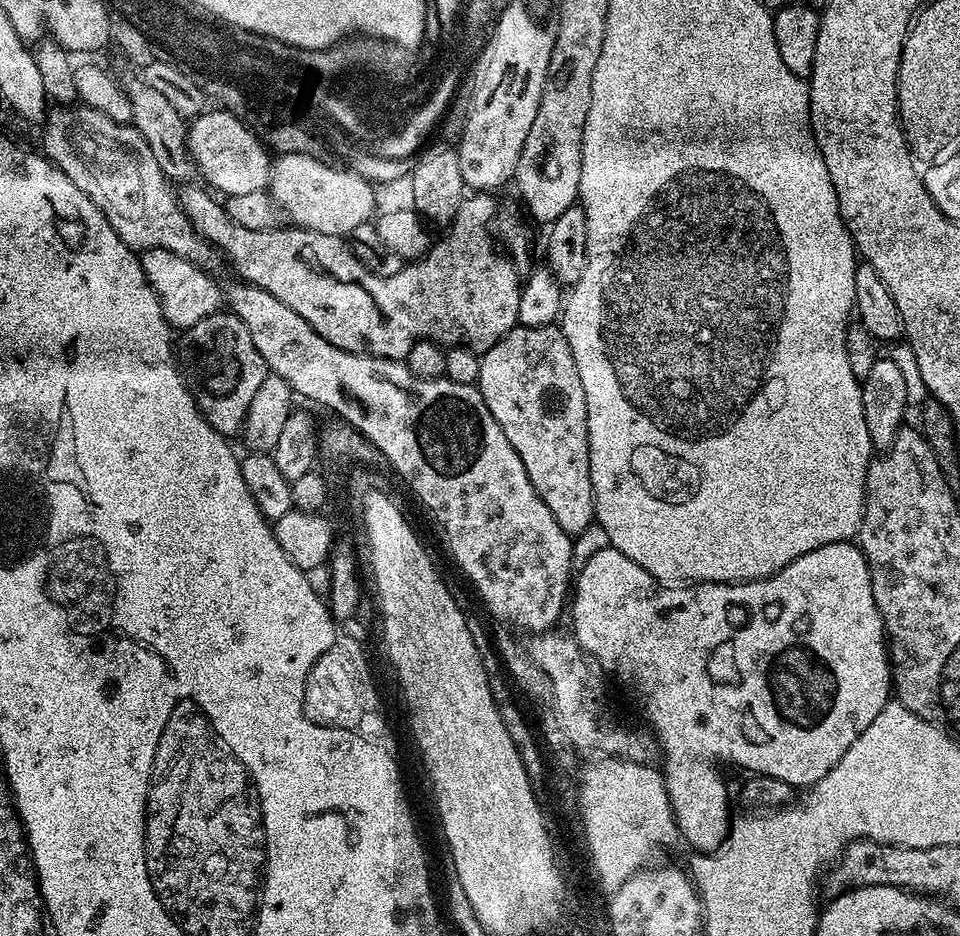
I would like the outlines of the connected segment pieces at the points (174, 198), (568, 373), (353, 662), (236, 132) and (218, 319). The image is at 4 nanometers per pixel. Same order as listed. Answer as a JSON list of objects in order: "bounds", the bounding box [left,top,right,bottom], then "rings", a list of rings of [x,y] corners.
[{"bounds":[42,102,225,274],"rings":[[[76,102],[49,107],[42,127],[43,155],[54,158],[54,163],[63,172],[71,173],[72,152],[76,152],[96,187],[99,206],[110,226],[114,226],[114,234],[118,234],[118,238],[122,238],[133,252],[139,254],[155,248],[170,250],[170,254],[178,254],[178,258],[200,265],[209,274],[216,274],[220,267],[225,267],[223,252],[209,240],[201,238],[190,218],[186,218],[180,197],[162,166],[158,166],[158,158],[154,158],[150,142],[146,142],[135,126],[114,122],[114,118],[106,118],[102,110]]]},{"bounds":[478,323,596,538],"rings":[[[550,323],[537,328],[523,326],[511,328],[494,347],[480,356],[478,387],[490,414],[494,414],[494,422],[498,422],[498,426],[502,426],[502,434],[506,434],[506,438],[510,438],[510,446],[514,446],[518,458],[522,458],[522,466],[526,466],[526,474],[530,478],[534,490],[538,490],[538,498],[542,498],[542,502],[546,502],[546,506],[550,506],[550,514],[554,514],[554,518],[558,518],[558,526],[562,526],[562,530],[566,530],[569,536],[573,538],[579,537],[579,532],[586,531],[596,520],[596,496],[592,493],[592,479],[590,478],[586,390],[582,390],[582,378],[578,378],[578,362],[574,362],[574,350],[570,350],[570,342],[566,342],[563,327]]]},{"bounds":[303,634,380,731],"rings":[[[348,634],[339,635],[311,667],[303,688],[303,716],[308,722],[324,729],[359,731],[366,718],[379,712],[380,696],[370,672],[372,668],[370,662],[362,662],[367,656],[360,656],[359,649],[348,642]]]},{"bounds":[188,110,273,197],"rings":[[[219,110],[202,112],[188,124],[188,155],[195,171],[204,175],[209,189],[224,192],[225,197],[265,191],[272,173],[273,157],[264,149],[264,140],[243,122],[234,113]]]},{"bounds":[174,310,270,438],"rings":[[[221,310],[194,322],[194,326],[183,329],[174,344],[174,355],[188,385],[188,391],[196,400],[200,413],[223,436],[232,438],[244,426],[244,419],[250,410],[250,402],[258,386],[270,374],[254,338],[250,338],[248,325],[231,310]]]}]

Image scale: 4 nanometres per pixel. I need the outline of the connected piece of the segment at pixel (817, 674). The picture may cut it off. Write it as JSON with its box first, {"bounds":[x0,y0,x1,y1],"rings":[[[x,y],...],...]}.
{"bounds":[570,540,893,854],"rings":[[[843,540],[842,542],[834,542],[830,546],[818,546],[818,550],[810,550],[810,554],[802,554],[798,558],[794,558],[794,562],[786,565],[781,572],[776,572],[772,576],[767,576],[764,580],[744,580],[741,584],[710,584],[707,582],[692,582],[687,586],[673,586],[668,582],[656,580],[646,570],[642,570],[642,566],[638,566],[638,562],[634,562],[630,558],[626,558],[626,554],[622,554],[619,550],[611,546],[603,546],[584,565],[579,565],[578,571],[574,576],[574,595],[570,600],[570,616],[572,612],[572,628],[571,635],[576,637],[580,643],[583,652],[593,656],[600,663],[605,673],[617,676],[622,683],[628,688],[636,691],[636,696],[640,699],[640,704],[644,707],[644,716],[647,727],[656,738],[659,751],[664,756],[664,768],[662,767],[662,775],[664,777],[664,785],[668,791],[668,797],[672,803],[672,813],[676,816],[676,826],[682,840],[685,840],[690,847],[696,848],[697,853],[711,854],[722,847],[724,841],[728,838],[730,831],[730,815],[728,816],[728,788],[724,785],[724,780],[720,777],[720,772],[716,769],[716,764],[737,764],[740,768],[745,768],[748,774],[759,774],[769,776],[770,778],[778,778],[782,782],[792,785],[793,789],[804,790],[809,786],[818,783],[821,778],[835,766],[842,758],[842,754],[846,754],[846,750],[850,750],[850,746],[854,742],[854,738],[858,738],[858,734],[862,734],[862,730],[866,730],[866,726],[870,726],[870,722],[874,722],[874,718],[878,718],[878,714],[883,708],[890,703],[890,693],[893,691],[892,683],[892,665],[888,654],[888,645],[886,643],[886,633],[884,623],[880,617],[878,606],[874,602],[874,590],[872,589],[872,579],[870,578],[870,570],[868,569],[868,559],[864,557],[864,553],[860,551],[855,543]]]}

